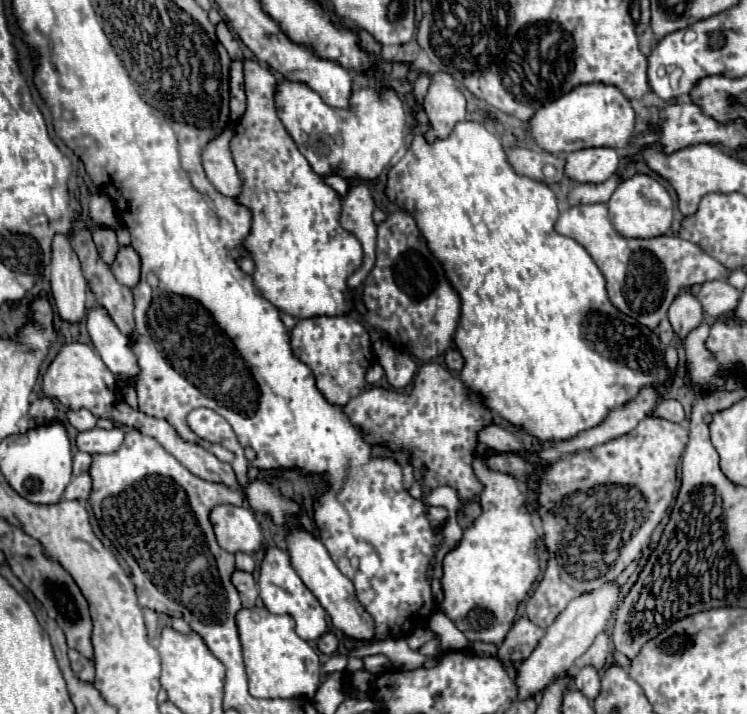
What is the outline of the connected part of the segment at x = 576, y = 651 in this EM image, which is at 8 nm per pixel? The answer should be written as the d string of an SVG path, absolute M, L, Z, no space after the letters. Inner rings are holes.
M606 582L604 586L600 586L598 590L592 590L588 594L582 594L578 598L574 598L566 610L554 620L552 626L546 628L544 638L538 642L536 650L520 664L518 668L518 676L516 676L516 684L518 684L518 696L520 698L528 698L534 696L536 692L542 692L548 684L554 682L554 678L558 678L560 674L568 672L574 664L576 658L580 658L590 644L594 642L594 638L606 628L606 624L612 620L614 610L620 606L622 596L620 596L620 586L614 582Z

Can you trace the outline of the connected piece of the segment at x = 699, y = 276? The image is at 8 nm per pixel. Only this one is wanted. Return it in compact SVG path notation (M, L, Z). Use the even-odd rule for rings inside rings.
M606 204L572 206L560 214L556 230L574 238L596 262L608 284L610 302L626 316L654 330L666 316L672 300L682 288L704 284L708 280L724 280L730 270L716 258L708 256L700 246L678 236L658 236L650 240L622 238L616 234Z

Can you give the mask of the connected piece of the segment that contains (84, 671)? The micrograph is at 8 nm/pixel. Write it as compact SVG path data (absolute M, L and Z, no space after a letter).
M68 650L68 656L70 656L72 672L76 674L76 678L82 680L82 682L92 682L94 680L94 662L84 658L76 650Z

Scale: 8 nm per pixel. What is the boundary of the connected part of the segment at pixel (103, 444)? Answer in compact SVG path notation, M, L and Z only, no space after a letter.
M94 428L88 432L80 432L76 436L76 446L78 450L88 454L112 454L120 448L122 440L124 440L124 432L120 428L114 430Z

